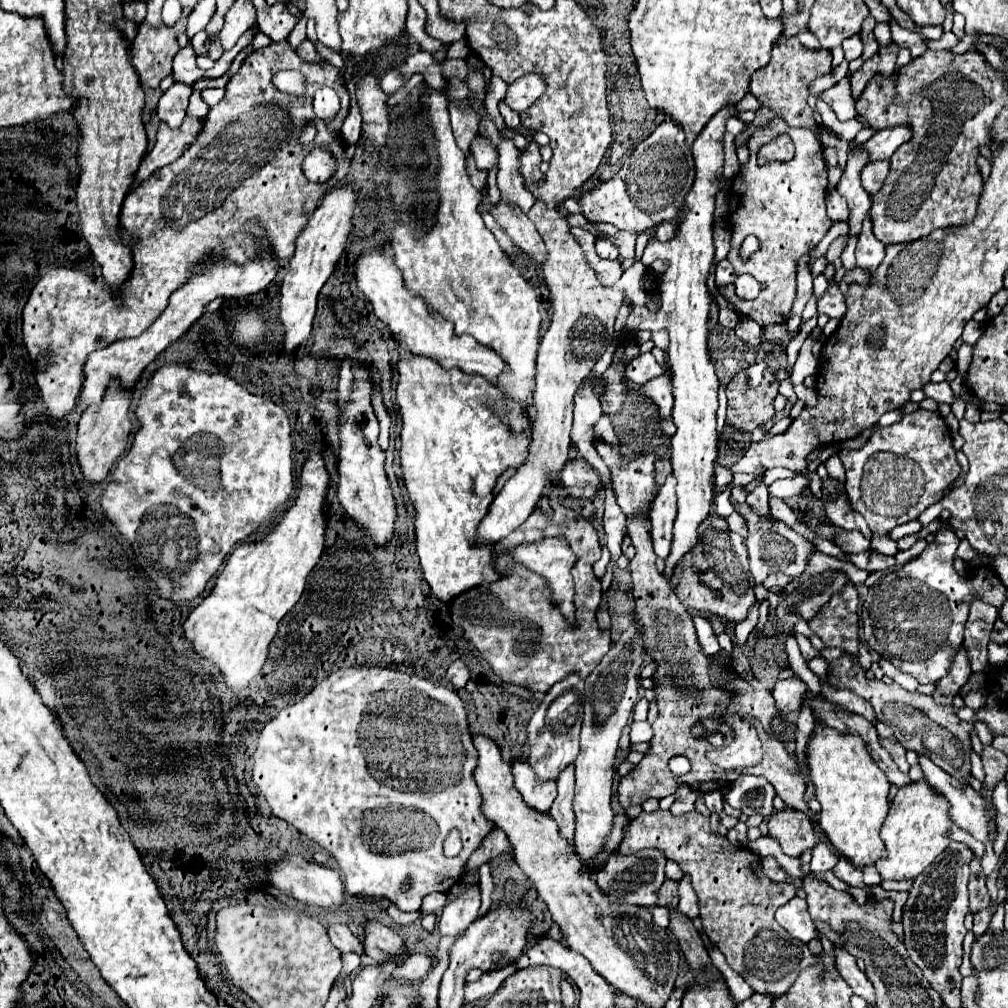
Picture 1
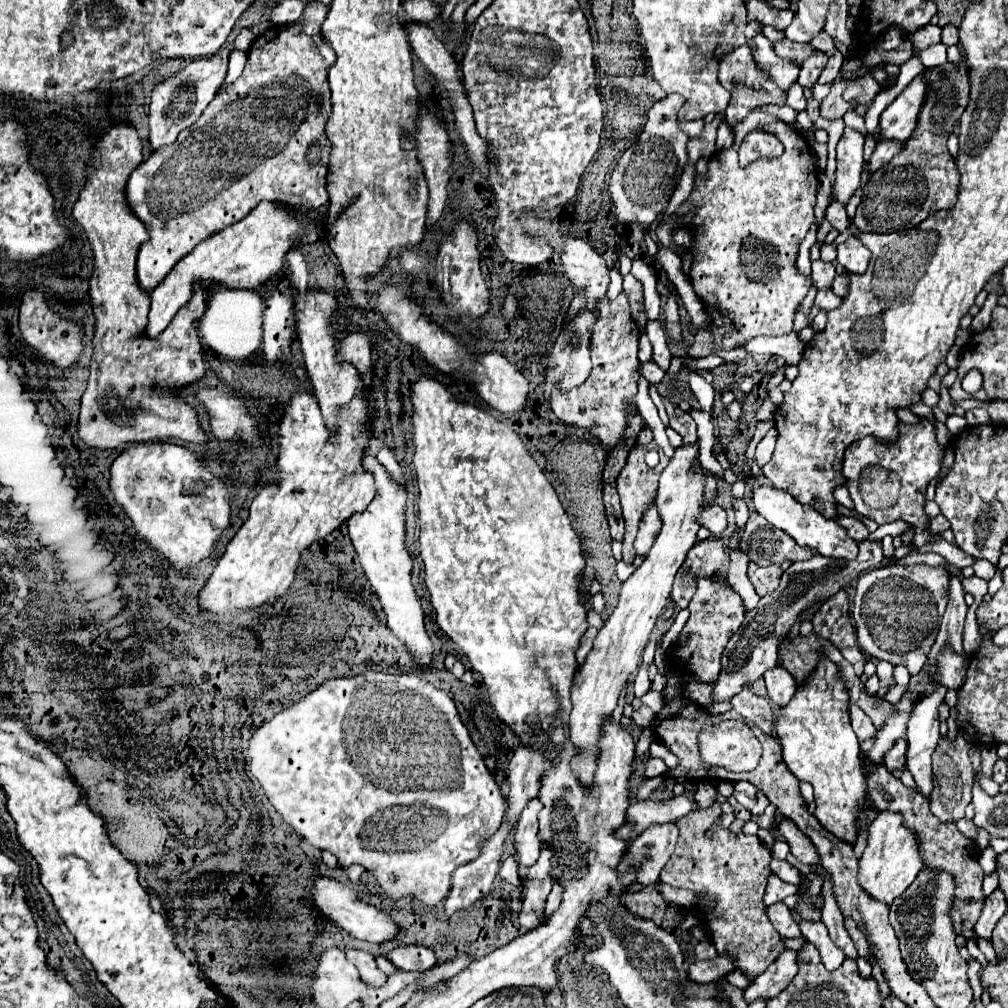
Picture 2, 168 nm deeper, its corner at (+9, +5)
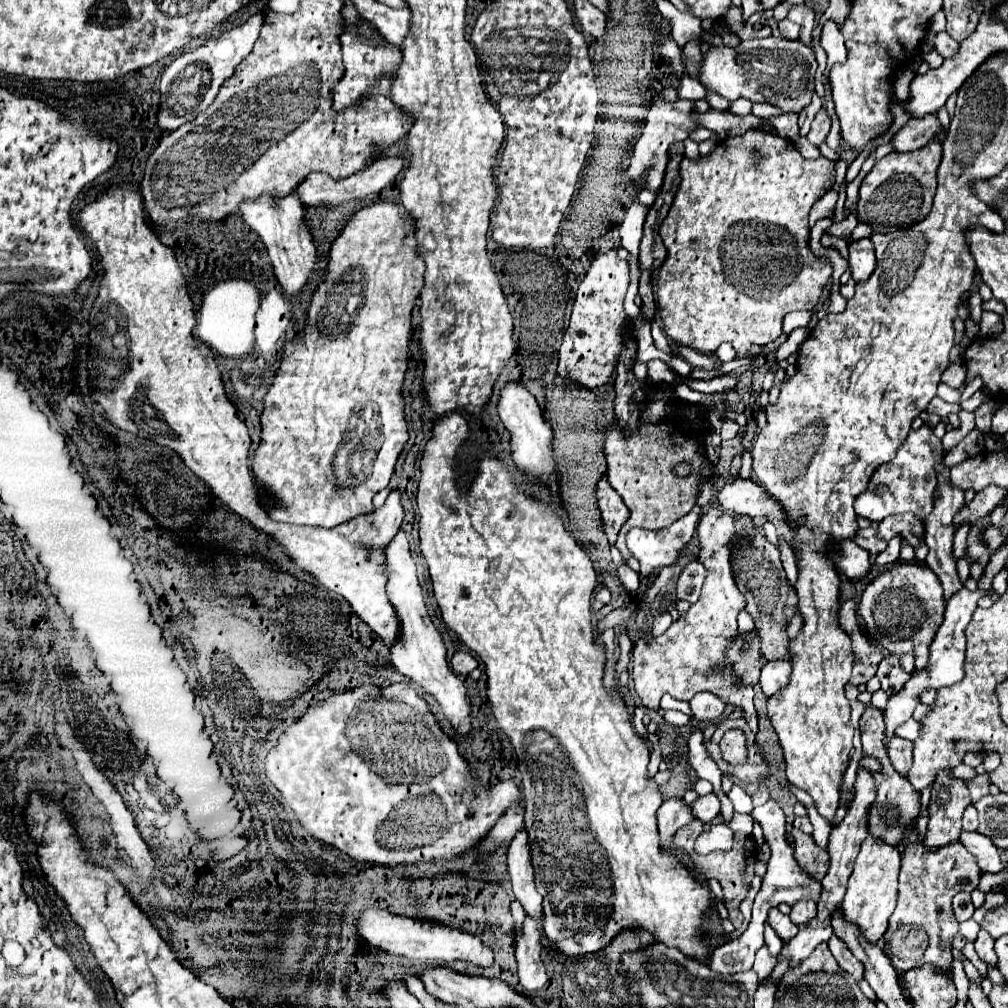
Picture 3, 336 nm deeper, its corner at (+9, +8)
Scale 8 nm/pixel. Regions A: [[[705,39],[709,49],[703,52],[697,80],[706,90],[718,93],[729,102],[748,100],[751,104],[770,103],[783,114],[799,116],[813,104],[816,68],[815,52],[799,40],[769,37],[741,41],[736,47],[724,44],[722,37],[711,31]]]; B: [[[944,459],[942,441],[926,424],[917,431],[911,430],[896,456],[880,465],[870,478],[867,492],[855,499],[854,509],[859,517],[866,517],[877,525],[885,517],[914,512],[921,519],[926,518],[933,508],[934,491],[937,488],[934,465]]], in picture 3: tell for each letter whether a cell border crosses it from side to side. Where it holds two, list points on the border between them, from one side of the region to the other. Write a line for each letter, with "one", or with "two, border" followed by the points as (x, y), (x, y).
A: one
B: one

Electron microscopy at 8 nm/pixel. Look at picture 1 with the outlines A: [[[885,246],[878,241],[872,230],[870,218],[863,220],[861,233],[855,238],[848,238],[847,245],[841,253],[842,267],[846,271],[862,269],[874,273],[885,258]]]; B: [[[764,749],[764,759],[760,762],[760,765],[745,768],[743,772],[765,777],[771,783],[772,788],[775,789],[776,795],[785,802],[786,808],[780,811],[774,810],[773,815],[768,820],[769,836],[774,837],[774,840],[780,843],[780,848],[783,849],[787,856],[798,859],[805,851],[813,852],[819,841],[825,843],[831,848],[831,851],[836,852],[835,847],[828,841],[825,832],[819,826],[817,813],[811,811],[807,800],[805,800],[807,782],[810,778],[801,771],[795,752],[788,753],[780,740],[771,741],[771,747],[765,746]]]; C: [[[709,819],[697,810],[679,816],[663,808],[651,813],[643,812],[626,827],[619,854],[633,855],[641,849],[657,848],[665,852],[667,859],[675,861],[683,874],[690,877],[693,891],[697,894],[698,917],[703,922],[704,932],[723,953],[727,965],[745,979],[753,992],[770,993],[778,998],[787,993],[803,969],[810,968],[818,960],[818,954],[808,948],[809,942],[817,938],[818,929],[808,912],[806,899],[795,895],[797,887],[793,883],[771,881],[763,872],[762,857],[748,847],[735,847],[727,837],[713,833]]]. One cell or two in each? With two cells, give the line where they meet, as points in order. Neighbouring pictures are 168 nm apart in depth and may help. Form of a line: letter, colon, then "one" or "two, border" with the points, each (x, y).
A: two, border (858, 236), (854, 249), (856, 267)
B: two, border (786, 808), (793, 808), (802, 812), (812, 822), (816, 837), (819, 840)
C: two, border (795, 896), (785, 902), (773, 916), (792, 936), (807, 944)

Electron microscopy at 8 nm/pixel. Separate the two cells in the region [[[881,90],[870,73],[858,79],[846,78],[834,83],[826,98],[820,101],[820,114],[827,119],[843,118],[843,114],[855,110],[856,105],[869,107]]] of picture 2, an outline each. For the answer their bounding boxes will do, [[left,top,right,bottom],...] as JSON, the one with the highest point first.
[[843,73,881,107],[820,78,857,119]]

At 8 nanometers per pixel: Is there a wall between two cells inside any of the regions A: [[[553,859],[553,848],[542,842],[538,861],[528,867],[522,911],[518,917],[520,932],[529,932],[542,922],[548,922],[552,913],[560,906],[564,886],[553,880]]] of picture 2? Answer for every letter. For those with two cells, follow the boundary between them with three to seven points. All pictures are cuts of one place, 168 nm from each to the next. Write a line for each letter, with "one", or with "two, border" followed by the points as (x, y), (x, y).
A: two, border (555, 882), (551, 886), (544, 902), (543, 921)

